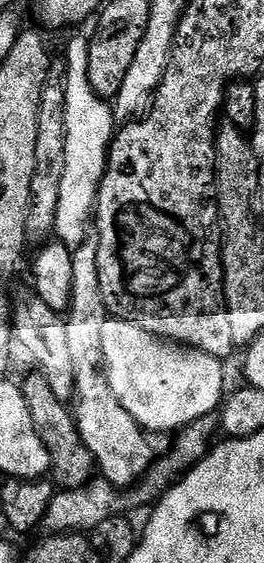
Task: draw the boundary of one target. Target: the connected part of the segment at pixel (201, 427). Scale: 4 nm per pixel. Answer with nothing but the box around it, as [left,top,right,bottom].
[42,416,217,536]

